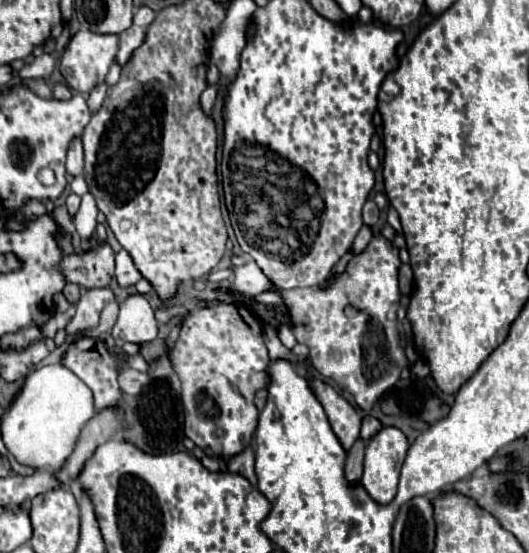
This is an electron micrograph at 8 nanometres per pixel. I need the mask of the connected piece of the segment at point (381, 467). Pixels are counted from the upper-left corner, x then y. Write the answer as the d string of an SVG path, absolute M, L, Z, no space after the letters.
M383 427L367 443L361 487L373 501L387 505L395 499L407 449L407 437L397 427Z

